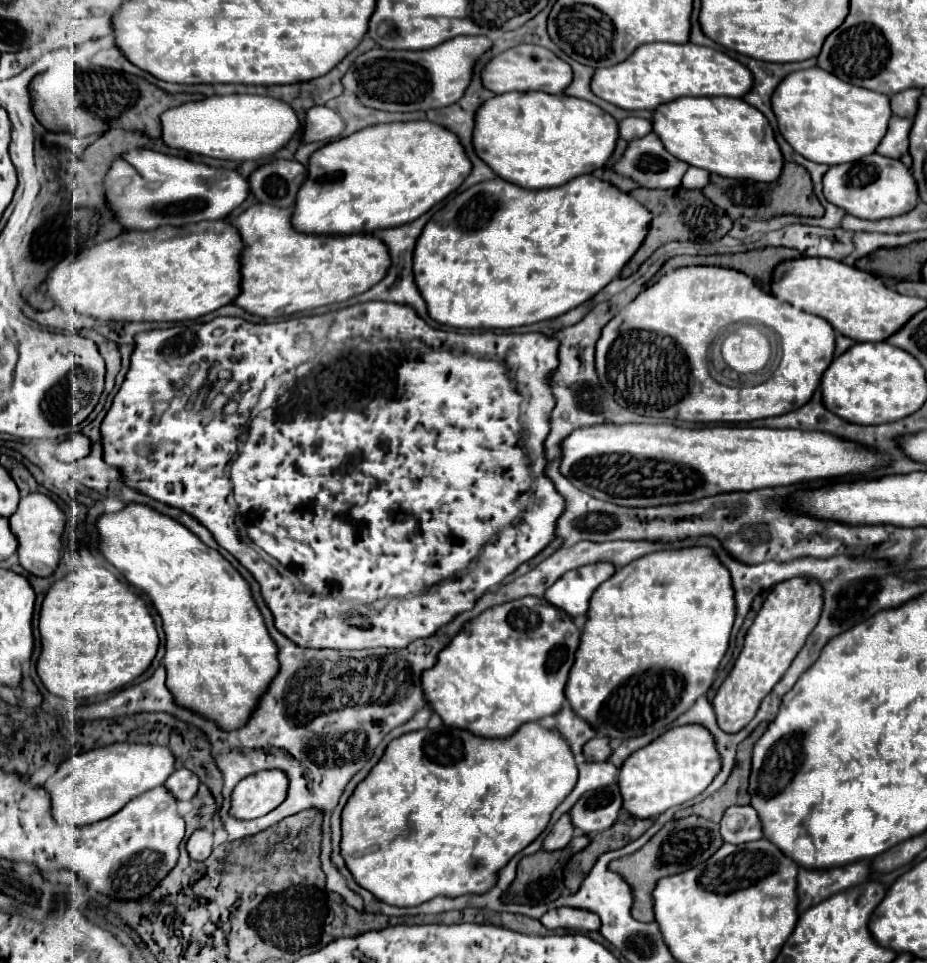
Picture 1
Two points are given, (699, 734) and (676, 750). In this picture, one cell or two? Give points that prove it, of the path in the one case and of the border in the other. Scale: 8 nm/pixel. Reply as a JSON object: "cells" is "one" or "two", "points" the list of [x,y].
{"cells":"one","points":[[690,745]]}

